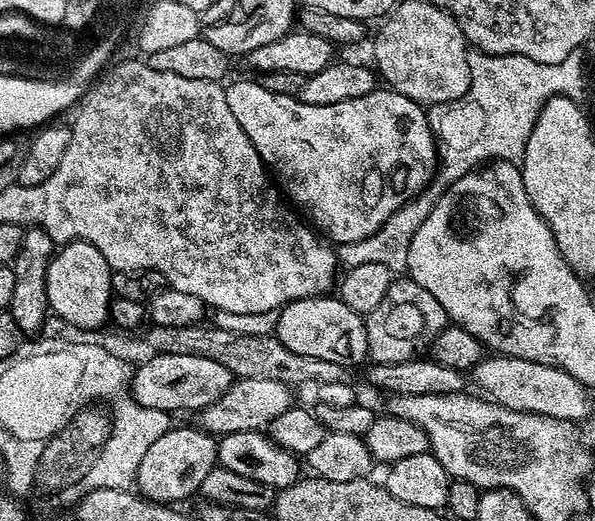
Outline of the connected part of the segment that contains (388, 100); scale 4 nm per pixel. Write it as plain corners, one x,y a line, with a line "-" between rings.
250,79
227,82
224,90
232,117
236,117
236,121
240,121
240,129
248,133
256,153
260,153
262,162
276,176
285,198
295,208
303,207
307,215
305,218
331,244
355,243
376,233
380,225
396,213
396,209
421,193
434,178
438,148
430,132
427,112
421,103
400,93
375,89
355,100
310,105
292,95
272,93
272,89
264,89
261,81
254,80
253,83

